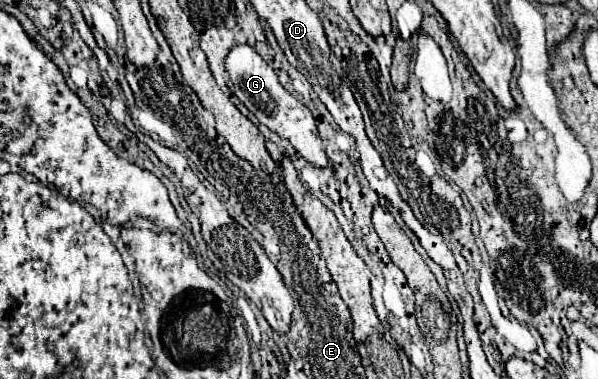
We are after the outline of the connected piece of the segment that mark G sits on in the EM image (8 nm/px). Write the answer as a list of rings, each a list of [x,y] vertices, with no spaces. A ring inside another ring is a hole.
[[[238,45],[226,55],[226,71],[230,75],[230,81],[234,85],[234,95],[252,111],[262,125],[266,125],[270,131],[280,135],[282,139],[288,139],[290,145],[312,165],[324,167],[328,163],[326,153],[320,143],[320,135],[314,123],[312,113],[308,107],[292,97],[280,83],[274,73],[274,69],[250,47],[250,45]]]

